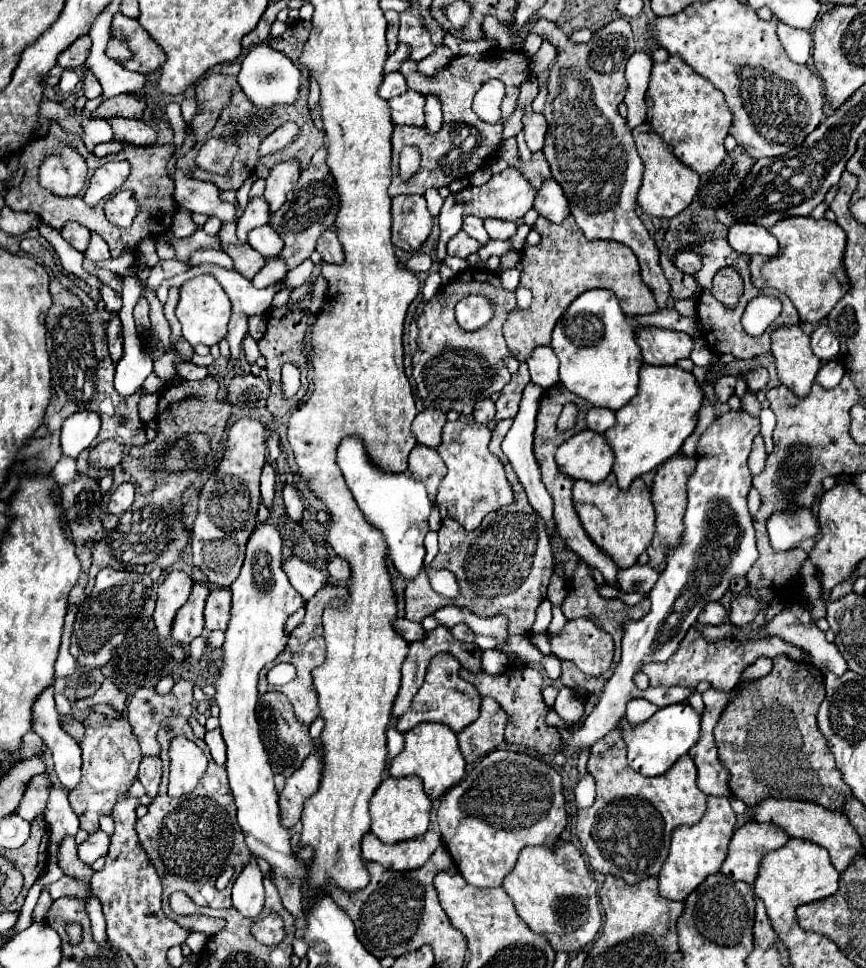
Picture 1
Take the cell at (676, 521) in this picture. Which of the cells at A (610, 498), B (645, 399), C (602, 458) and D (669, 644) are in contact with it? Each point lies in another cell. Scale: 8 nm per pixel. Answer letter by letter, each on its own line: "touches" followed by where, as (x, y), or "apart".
A: touches (654, 518)
B: touches (668, 459)
C: apart
D: touches (683, 516)

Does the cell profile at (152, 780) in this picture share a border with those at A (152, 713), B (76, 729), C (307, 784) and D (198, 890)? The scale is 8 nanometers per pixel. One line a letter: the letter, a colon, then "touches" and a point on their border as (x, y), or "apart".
A: touches (150, 755)
B: apart
C: apart
D: touches (161, 776)

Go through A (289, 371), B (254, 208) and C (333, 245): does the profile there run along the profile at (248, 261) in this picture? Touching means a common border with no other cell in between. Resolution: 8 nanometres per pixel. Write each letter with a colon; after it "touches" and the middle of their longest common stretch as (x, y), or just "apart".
A: apart
B: touches (236, 234)
C: apart

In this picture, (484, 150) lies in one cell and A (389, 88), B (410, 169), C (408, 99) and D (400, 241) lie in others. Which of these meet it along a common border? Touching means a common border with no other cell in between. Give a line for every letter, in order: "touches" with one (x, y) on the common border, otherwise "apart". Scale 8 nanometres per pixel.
A: touches (404, 78)
B: touches (400, 156)
C: touches (409, 125)
D: touches (408, 193)

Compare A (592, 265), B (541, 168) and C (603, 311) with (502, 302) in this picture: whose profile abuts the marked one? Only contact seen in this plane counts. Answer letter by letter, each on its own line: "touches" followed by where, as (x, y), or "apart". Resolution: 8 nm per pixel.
A: touches (506, 319)
B: apart
C: apart

